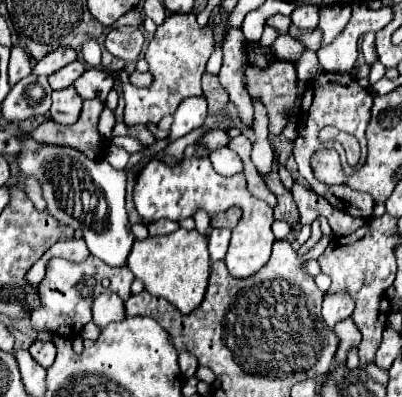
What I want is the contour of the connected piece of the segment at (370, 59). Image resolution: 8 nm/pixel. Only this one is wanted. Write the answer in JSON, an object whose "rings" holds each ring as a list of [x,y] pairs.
{"rings":[[[369,32],[369,34],[363,36],[363,42],[361,42],[361,50],[363,50],[363,56],[365,56],[365,62],[367,62],[367,64],[373,64],[373,62],[377,60],[373,40],[375,40],[375,34]]]}

